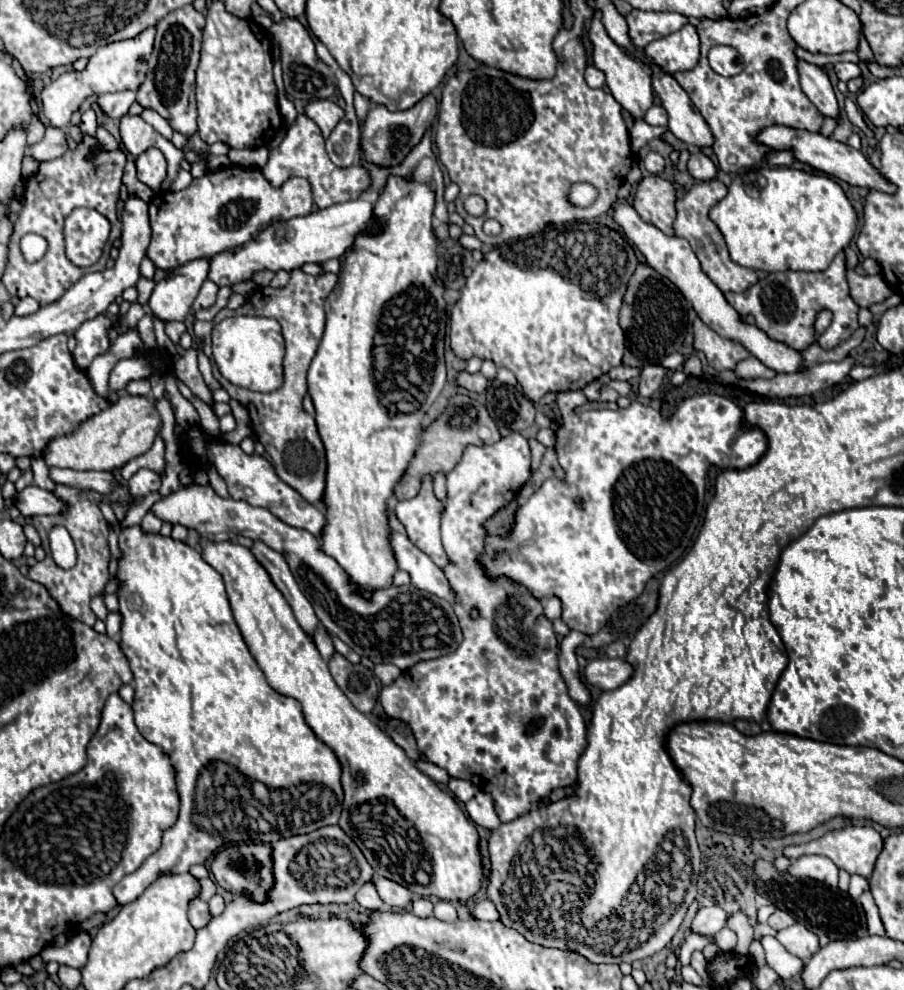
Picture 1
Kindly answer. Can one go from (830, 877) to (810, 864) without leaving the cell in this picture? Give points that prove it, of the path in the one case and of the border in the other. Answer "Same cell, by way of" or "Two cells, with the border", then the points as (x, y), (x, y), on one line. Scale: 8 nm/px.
Same cell, by way of (831, 876), (823, 864)

